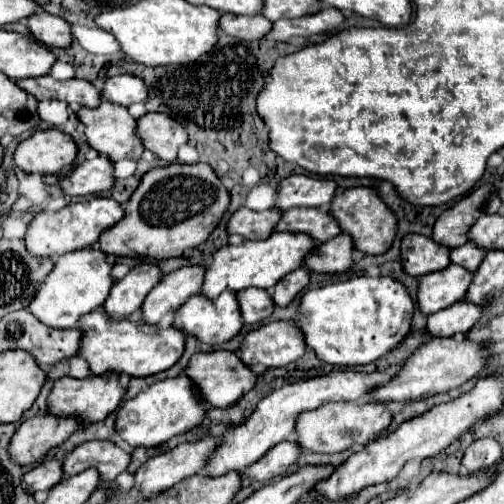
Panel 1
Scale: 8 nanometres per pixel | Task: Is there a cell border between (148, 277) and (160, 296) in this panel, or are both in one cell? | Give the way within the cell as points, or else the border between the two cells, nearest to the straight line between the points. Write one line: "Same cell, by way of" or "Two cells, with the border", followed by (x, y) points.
Two cells, with the border (139, 315), (147, 295), (158, 286), (164, 274)

